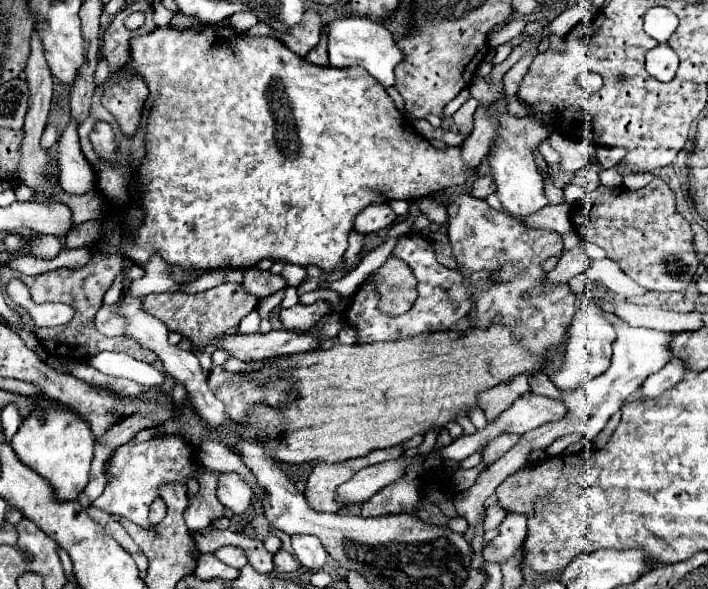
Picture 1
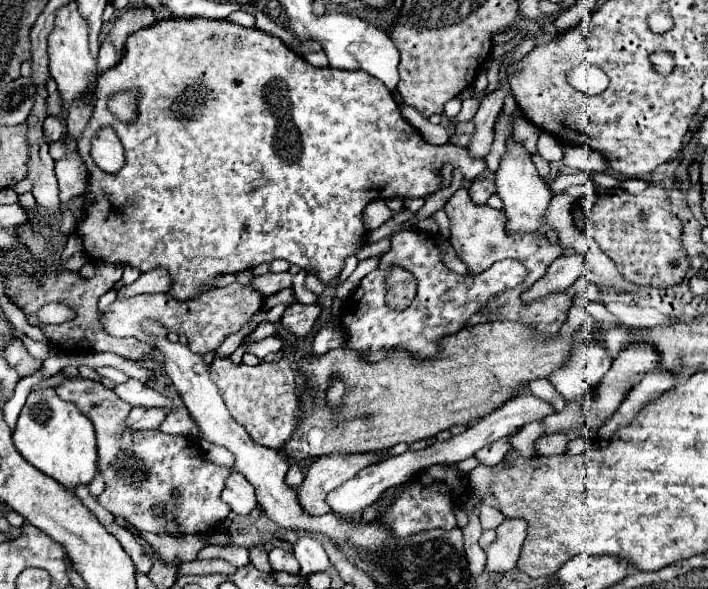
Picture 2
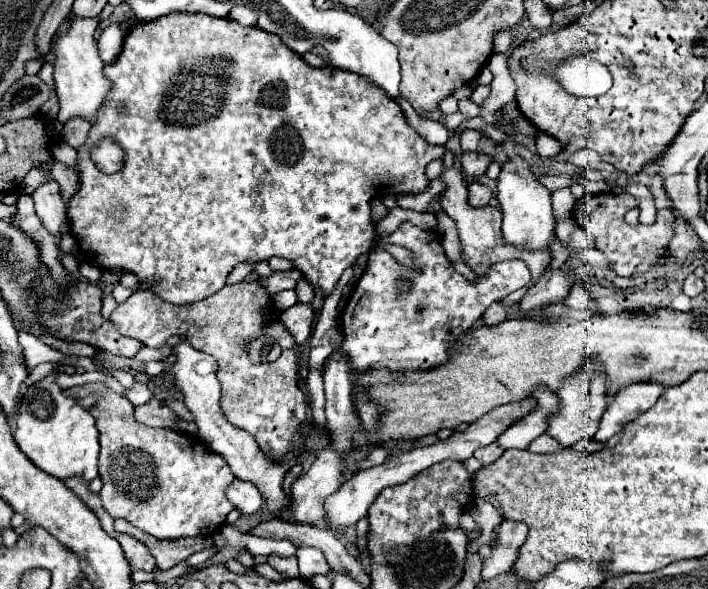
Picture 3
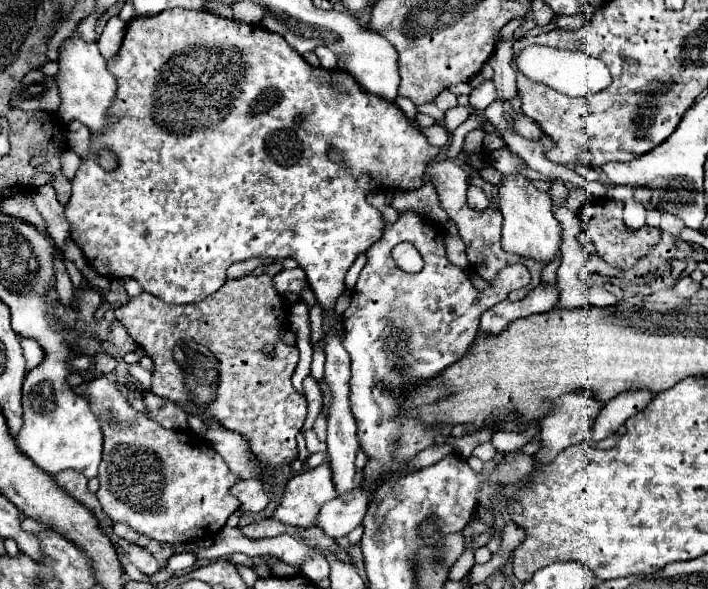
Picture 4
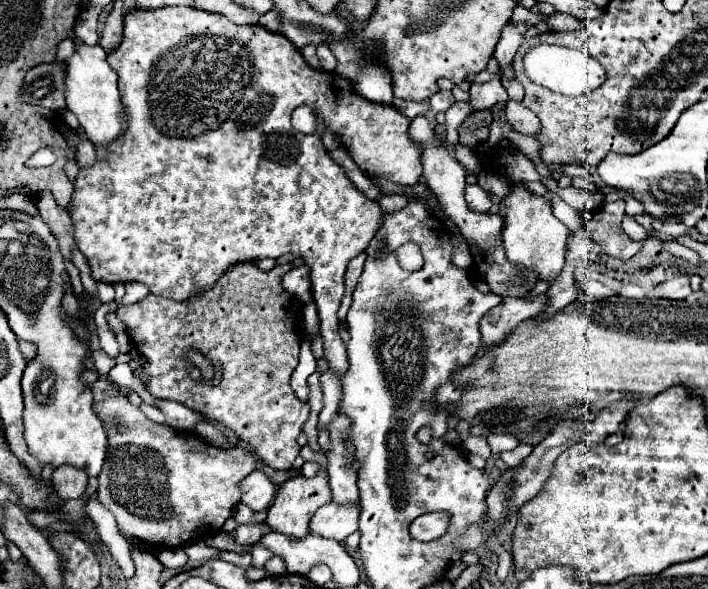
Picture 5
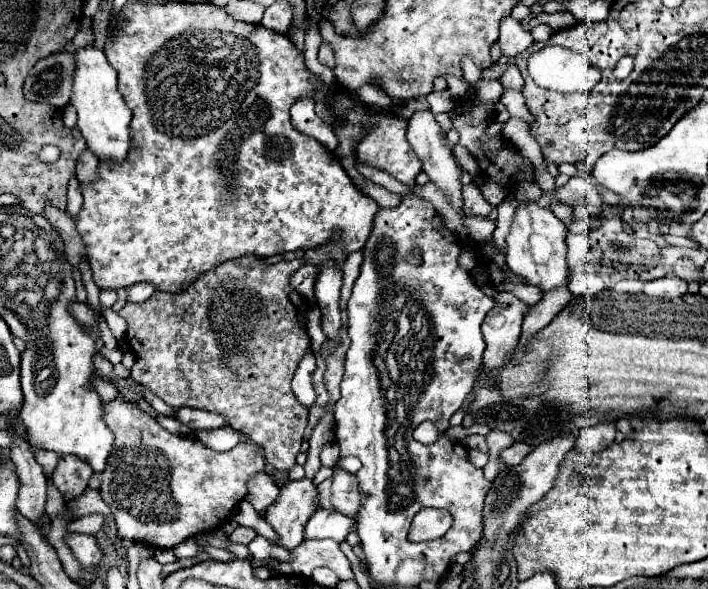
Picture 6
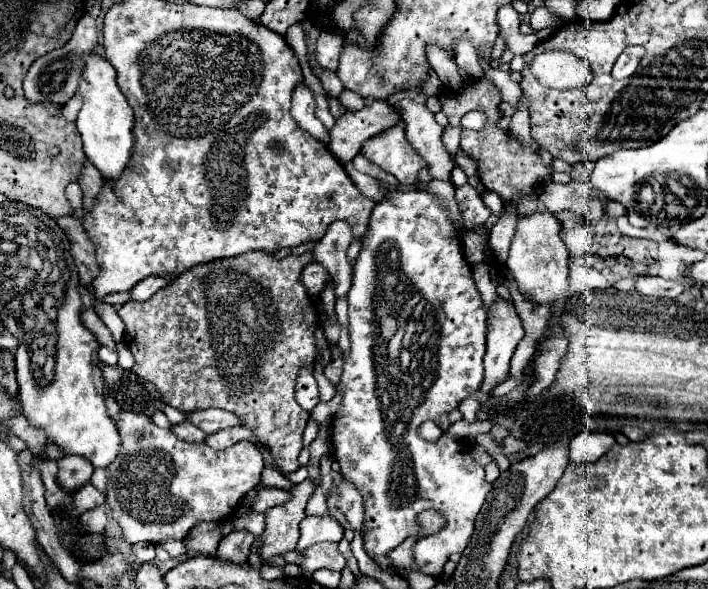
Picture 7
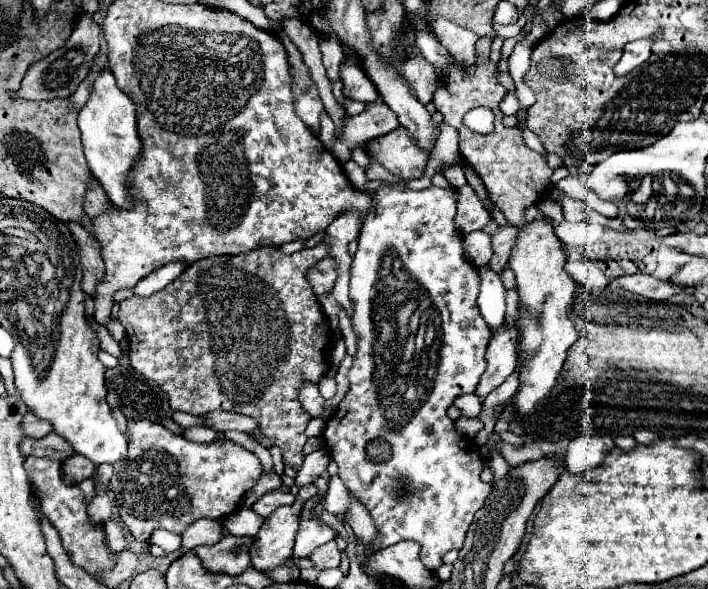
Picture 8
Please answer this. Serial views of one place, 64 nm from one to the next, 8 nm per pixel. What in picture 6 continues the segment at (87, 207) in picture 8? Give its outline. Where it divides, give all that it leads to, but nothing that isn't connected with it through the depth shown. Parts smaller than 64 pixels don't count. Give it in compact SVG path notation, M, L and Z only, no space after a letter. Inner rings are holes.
M86 148L80 154L80 160L76 164L76 178L80 182L92 182L96 178L96 168L98 168L96 156L92 156L92 152L88 152L88 148Z

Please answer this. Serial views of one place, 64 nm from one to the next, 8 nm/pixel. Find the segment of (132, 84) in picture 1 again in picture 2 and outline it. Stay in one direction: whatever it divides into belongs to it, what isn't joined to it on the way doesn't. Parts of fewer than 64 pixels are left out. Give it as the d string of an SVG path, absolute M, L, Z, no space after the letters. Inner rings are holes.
M116 92L108 100L108 110L122 122L132 122L136 118L136 92Z

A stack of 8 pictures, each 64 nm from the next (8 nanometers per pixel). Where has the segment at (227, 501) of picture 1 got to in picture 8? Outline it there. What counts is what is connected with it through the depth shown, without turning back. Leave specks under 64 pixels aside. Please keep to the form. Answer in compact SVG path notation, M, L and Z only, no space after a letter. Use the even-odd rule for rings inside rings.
M274 490L274 492L264 494L264 496L252 506L252 510L254 510L256 514L260 514L262 518L267 519L278 506L282 506L282 504L292 504L294 500L296 500L294 494L282 492L282 490Z

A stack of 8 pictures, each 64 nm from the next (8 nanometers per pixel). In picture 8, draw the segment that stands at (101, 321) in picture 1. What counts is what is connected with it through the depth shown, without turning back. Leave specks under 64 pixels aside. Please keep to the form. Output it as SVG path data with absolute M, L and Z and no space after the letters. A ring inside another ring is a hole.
M322 242L314 248L306 248L306 250L290 254L290 256L282 254L280 248L270 248L270 246L256 248L252 252L238 254L238 256L212 256L212 258L204 258L204 260L198 260L198 262L190 264L174 282L170 282L160 292L154 292L148 298L132 296L132 298L120 302L120 312L118 314L120 314L122 326L126 328L126 340L130 344L128 354L130 354L130 360L132 360L132 368L136 372L140 372L142 376L146 376L148 380L154 380L164 390L172 410L188 412L188 414L194 414L194 416L200 416L200 414L206 414L206 412L212 412L212 410L230 410L230 412L240 412L240 414L246 414L246 416L254 418L258 422L260 434L274 440L274 446L278 446L282 450L284 464L288 464L292 470L300 470L300 466L304 462L302 448L308 440L304 430L306 430L306 424L310 422L310 416L308 416L308 412L304 412L304 408L298 402L298 390L300 390L304 380L318 382L326 374L326 370L330 366L328 364L328 352L334 346L330 328L328 328L326 318L322 314L322 308L316 302L312 286L306 280L306 270L312 268L318 260L322 260L326 256L328 256L328 248Z

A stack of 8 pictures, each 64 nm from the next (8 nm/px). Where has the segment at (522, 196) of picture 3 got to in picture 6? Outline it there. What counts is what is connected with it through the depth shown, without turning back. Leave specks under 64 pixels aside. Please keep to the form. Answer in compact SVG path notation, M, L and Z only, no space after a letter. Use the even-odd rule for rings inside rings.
M518 202L514 218L512 218L510 234L506 236L506 264L508 264L508 268L512 272L524 276L528 284L540 286L542 292L548 292L548 290L564 284L566 272L568 272L568 266L566 266L566 234L568 234L568 226L564 222L560 222L548 206L540 206L538 202Z

